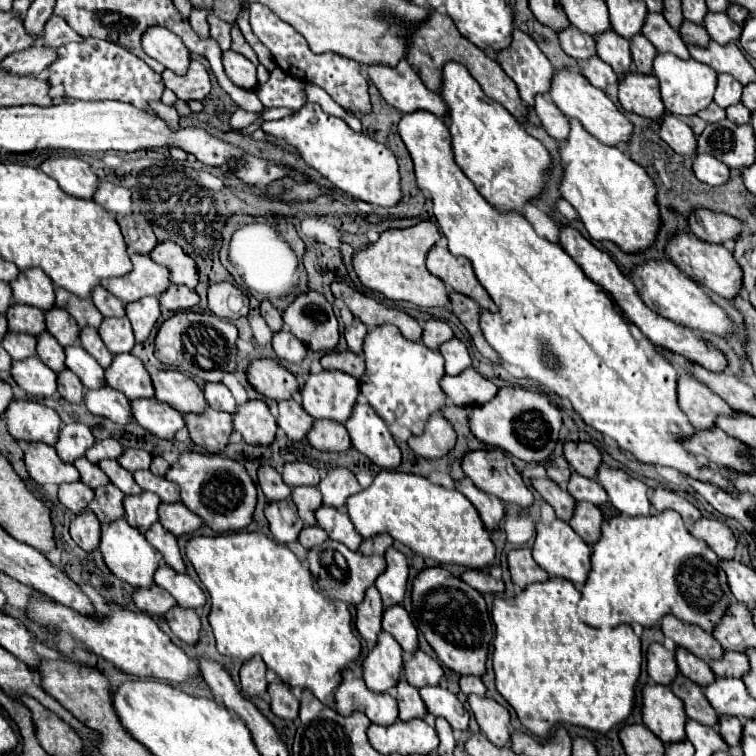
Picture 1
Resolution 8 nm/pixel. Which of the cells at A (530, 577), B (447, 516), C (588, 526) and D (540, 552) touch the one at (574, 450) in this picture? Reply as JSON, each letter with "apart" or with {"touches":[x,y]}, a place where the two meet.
{"A":"apart","B":"apart","C":"apart","D":"apart"}

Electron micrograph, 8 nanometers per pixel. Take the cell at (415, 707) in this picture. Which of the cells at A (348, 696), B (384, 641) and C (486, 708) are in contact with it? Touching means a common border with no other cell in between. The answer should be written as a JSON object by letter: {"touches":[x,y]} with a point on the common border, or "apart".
{"A":{"touches":[397,704]},"B":{"touches":[396,684]},"C":"apart"}

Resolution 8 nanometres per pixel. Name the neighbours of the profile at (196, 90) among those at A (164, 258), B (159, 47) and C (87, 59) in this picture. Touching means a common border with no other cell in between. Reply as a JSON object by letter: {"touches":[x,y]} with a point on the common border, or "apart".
{"A":"apart","B":{"touches":[176,72]},"C":{"touches":[163,81]}}

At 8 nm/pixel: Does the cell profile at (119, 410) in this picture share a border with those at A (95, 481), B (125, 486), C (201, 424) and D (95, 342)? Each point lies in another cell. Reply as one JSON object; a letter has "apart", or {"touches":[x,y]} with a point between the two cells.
{"A":"apart","B":"apart","C":"apart","D":"apart"}

